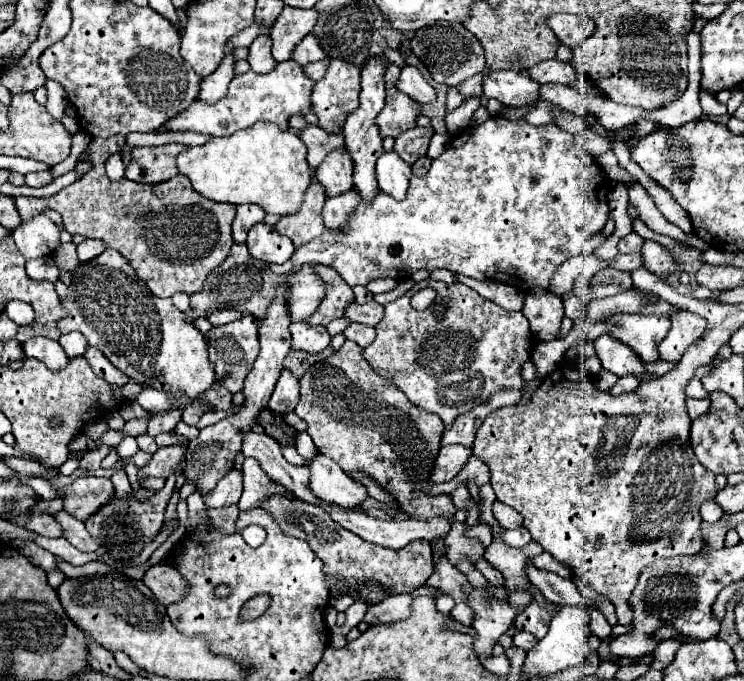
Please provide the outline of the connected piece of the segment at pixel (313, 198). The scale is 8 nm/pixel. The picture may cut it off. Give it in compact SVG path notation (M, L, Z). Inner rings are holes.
M312 181L306 195L304 203L300 207L300 213L280 217L280 221L274 225L280 235L286 235L294 241L296 247L320 237L326 229L322 223L322 207L324 207L326 195L324 189L320 187L318 181Z

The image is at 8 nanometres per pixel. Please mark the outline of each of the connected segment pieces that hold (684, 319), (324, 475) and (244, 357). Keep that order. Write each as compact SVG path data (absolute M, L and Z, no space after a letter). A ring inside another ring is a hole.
M678 311L676 315L670 317L670 331L662 339L658 353L662 361L678 361L682 359L684 351L698 343L704 335L706 321L704 317L698 317L690 311Z
M316 455L310 465L310 489L316 497L340 507L360 507L368 499L364 485L352 481L336 461Z
M244 315L240 321L234 321L234 323L228 323L222 327L214 327L206 335L206 339L208 339L208 347L210 347L210 361L216 367L216 383L224 385L230 393L238 393L260 353L258 319L252 319L252 315Z

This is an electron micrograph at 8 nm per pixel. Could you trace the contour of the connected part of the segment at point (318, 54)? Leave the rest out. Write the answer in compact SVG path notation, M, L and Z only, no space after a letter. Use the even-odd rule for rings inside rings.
M312 33L308 37L304 37L304 41L300 41L300 47L296 47L294 51L294 57L292 57L296 63L300 65L308 65L312 61L322 61L326 59L326 53L320 49L316 37L312 37Z

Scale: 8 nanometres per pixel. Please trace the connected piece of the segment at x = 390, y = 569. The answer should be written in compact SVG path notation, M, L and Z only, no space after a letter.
M270 495L258 507L266 509L286 535L304 539L310 545L310 549L324 563L326 587L330 591L338 591L336 579L342 579L348 589L346 593L352 595L354 599L360 599L360 589L368 581L378 583L380 587L384 587L384 591L390 593L412 593L416 587L426 585L428 577L434 571L432 548L430 542L426 540L413 541L400 551L372 545L362 537L350 533L348 529L336 525L332 519L328 519L328 515L320 507L308 505L290 495Z

